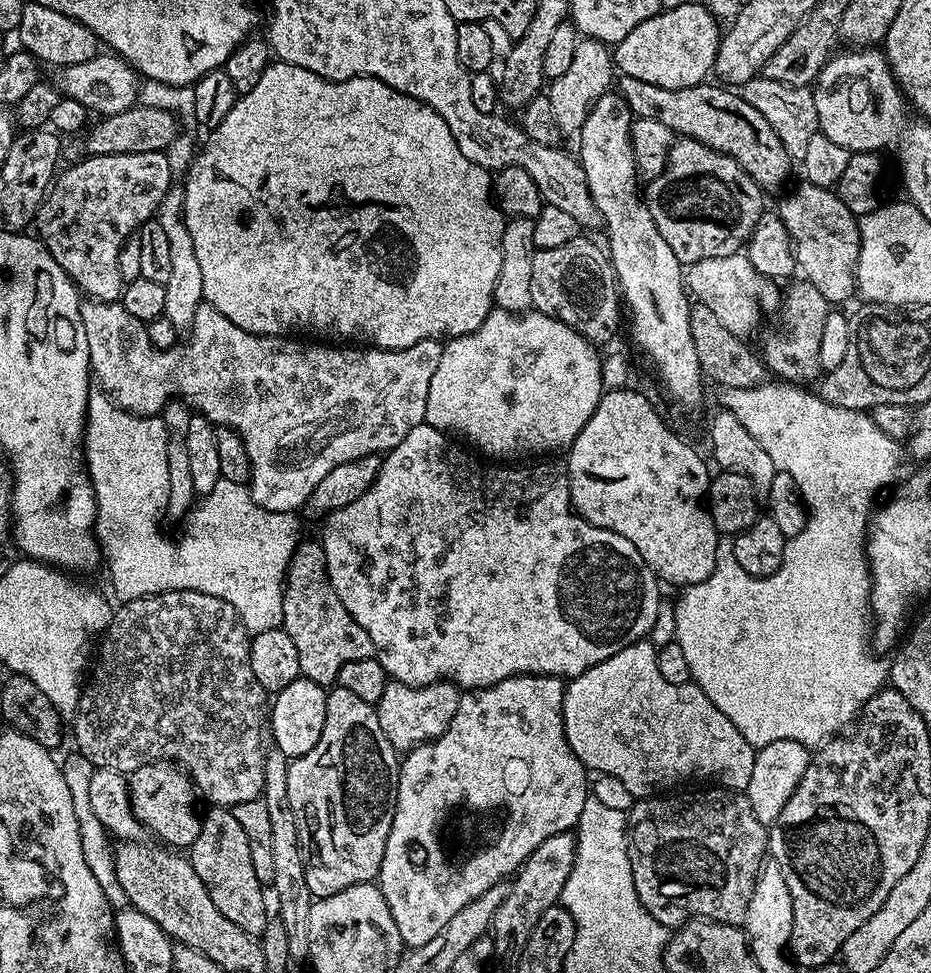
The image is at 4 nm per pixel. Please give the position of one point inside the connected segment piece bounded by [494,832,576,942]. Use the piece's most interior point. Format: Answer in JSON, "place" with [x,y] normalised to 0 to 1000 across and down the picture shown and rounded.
{"place":[578,911]}

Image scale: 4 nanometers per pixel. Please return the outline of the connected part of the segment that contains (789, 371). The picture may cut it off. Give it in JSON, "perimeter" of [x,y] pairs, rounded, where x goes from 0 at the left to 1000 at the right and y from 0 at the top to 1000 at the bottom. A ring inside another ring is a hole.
{"perimeter":[[[855,286],[845,293],[846,296],[846,317],[855,321],[847,327],[846,341],[839,345],[825,345],[821,349],[821,362],[818,369],[821,377],[826,383],[839,386],[842,391],[847,391],[847,396],[864,397],[867,391],[875,392],[882,385],[883,379],[879,372],[879,355],[883,351],[883,334],[892,320],[892,313],[887,306],[871,292],[863,286]]]}

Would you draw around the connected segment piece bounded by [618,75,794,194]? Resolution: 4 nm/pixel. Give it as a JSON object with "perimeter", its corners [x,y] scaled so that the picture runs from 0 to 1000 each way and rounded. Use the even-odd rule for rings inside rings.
{"perimeter":[[[667,77],[664,97],[672,105],[680,120],[698,125],[711,125],[727,141],[742,142],[788,162],[801,179],[822,198],[828,199],[846,185],[851,177],[852,161],[836,142],[831,129],[801,105],[794,94],[772,85],[753,84],[740,90],[715,92],[715,88],[702,88],[702,84],[690,84],[690,80]]]}

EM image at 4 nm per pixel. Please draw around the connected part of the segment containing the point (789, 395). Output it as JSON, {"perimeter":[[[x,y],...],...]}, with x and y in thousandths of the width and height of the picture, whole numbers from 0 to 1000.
{"perimeter":[[[820,394],[812,396],[810,399],[779,399],[776,403],[776,406],[778,406],[777,418],[784,425],[788,425],[788,430],[793,430],[793,434],[797,434],[797,438],[801,438],[801,442],[806,442],[806,446],[818,458],[818,462],[823,462],[823,467],[827,467],[835,485],[849,487],[849,491],[855,496],[855,504],[859,507],[860,515],[868,527],[868,534],[864,539],[864,544],[856,551],[845,552],[840,582],[836,582],[836,586],[826,592],[801,590],[801,586],[797,586],[797,582],[793,582],[793,573],[788,573],[786,555],[774,554],[769,566],[769,581],[763,590],[763,594],[758,594],[749,600],[738,601],[731,607],[735,609],[731,610],[730,618],[726,621],[726,654],[724,654],[724,660],[728,664],[733,664],[733,669],[737,671],[737,680],[741,684],[741,693],[743,694],[742,702],[747,703],[749,707],[753,707],[758,713],[758,717],[763,717],[763,721],[767,721],[767,726],[771,726],[771,730],[776,730],[776,734],[780,734],[780,738],[784,738],[784,742],[788,742],[788,746],[793,746],[797,758],[801,758],[801,763],[806,763],[809,769],[820,769],[824,764],[831,763],[832,760],[852,760],[853,763],[859,763],[861,767],[869,771],[875,771],[885,762],[901,757],[923,737],[928,723],[940,711],[944,711],[946,707],[951,706],[956,695],[951,679],[948,682],[943,675],[937,674],[938,667],[934,665],[937,591],[932,589],[930,556],[934,546],[934,535],[939,529],[937,513],[950,501],[953,503],[955,499],[961,498],[968,488],[968,457],[957,448],[953,448],[937,433],[932,423],[918,423],[900,417],[892,417],[892,413],[884,411],[880,405],[872,404],[871,407],[870,404],[864,403],[868,401],[825,403],[825,398],[824,394]]]}

